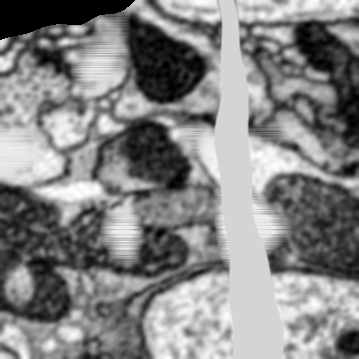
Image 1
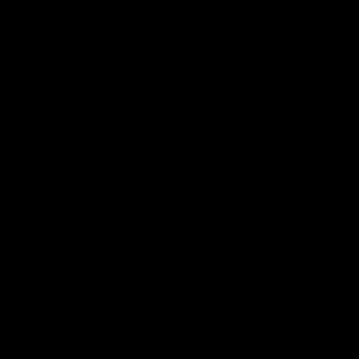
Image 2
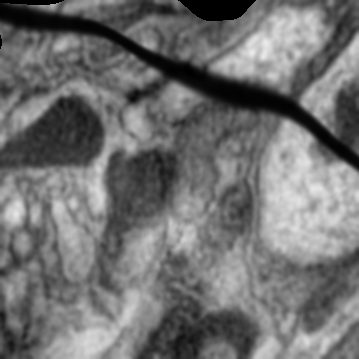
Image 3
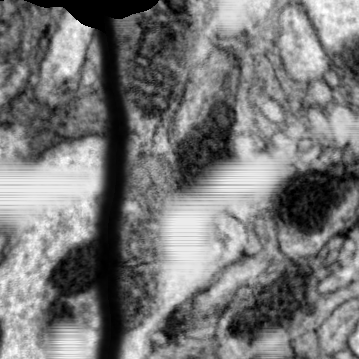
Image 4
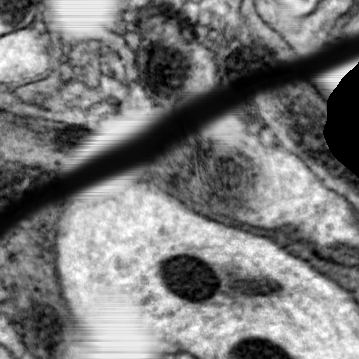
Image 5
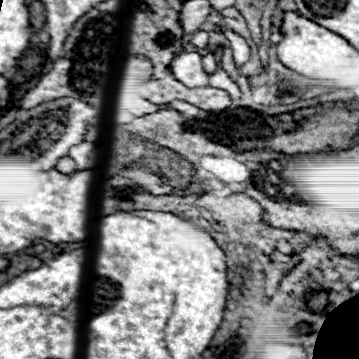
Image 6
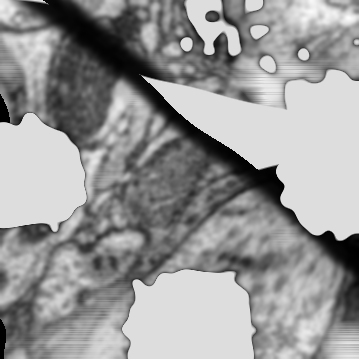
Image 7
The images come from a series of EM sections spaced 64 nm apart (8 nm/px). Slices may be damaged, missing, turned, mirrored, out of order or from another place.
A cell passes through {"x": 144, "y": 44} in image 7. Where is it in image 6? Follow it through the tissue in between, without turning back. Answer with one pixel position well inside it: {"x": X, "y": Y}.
{"x": 195, "y": 12}

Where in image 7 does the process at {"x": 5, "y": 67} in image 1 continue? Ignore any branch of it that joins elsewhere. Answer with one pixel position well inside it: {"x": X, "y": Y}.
{"x": 273, "y": 23}

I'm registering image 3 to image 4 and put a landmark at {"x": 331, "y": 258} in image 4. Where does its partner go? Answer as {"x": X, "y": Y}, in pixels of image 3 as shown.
{"x": 55, "y": 70}

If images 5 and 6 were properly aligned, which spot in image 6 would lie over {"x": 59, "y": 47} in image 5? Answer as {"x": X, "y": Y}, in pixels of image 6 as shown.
{"x": 272, "y": 32}

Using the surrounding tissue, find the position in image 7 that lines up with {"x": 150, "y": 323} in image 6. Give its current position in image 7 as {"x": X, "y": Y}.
{"x": 267, "y": 320}

